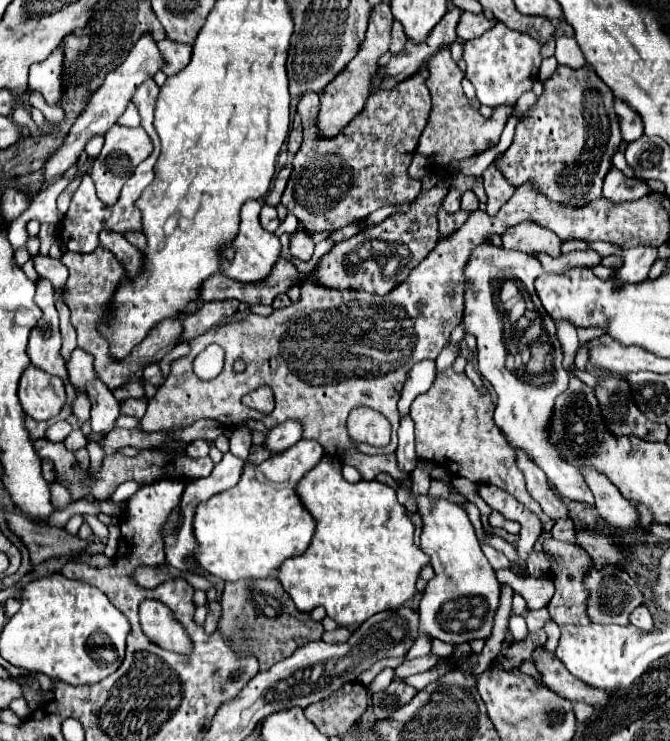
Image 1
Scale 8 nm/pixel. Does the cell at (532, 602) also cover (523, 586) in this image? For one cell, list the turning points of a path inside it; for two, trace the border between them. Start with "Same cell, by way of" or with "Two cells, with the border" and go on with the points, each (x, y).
Same cell, by way of (532, 594)

